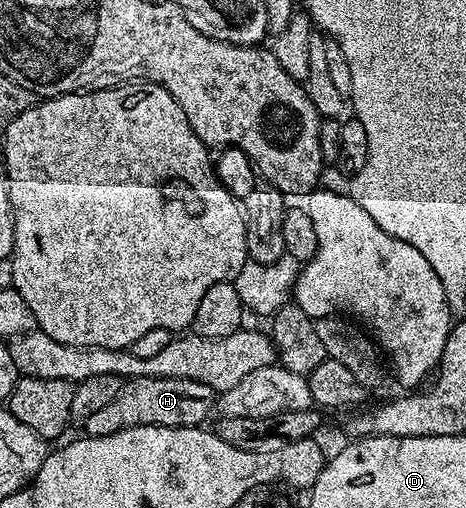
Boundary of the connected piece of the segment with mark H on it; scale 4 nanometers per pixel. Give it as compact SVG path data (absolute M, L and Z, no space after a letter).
M129 377L125 380L122 391L118 391L110 404L103 406L96 414L90 415L82 423L82 429L89 437L101 437L117 433L119 429L129 429L135 425L153 425L154 427L200 427L205 424L208 412L214 409L214 390L206 383L198 383L181 377Z

